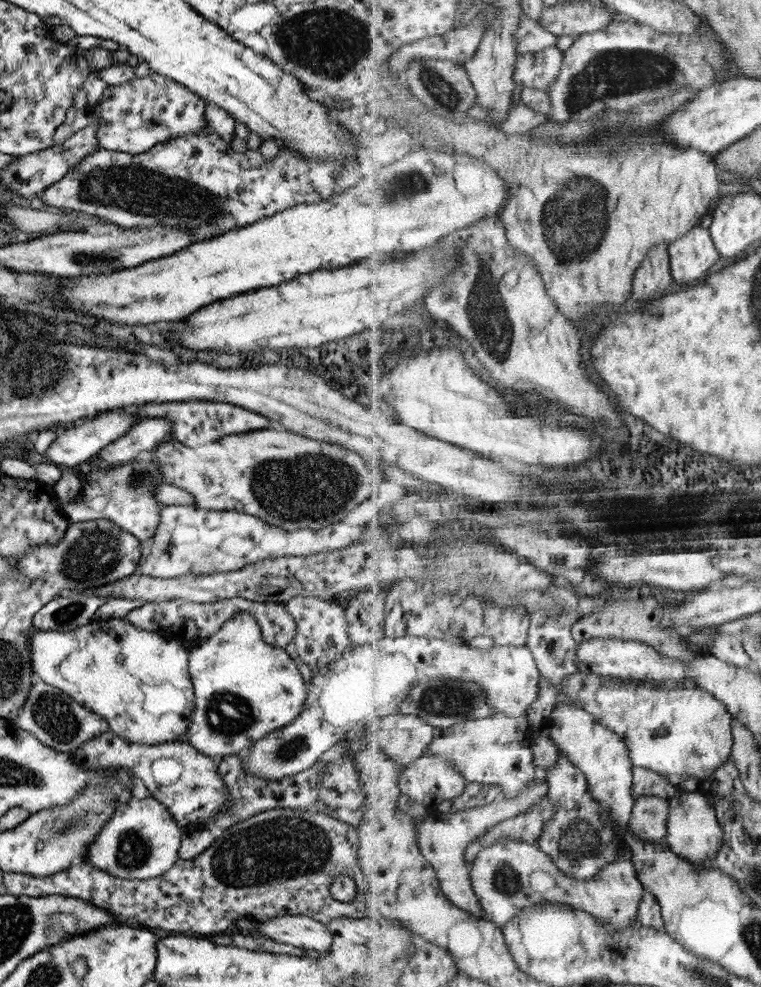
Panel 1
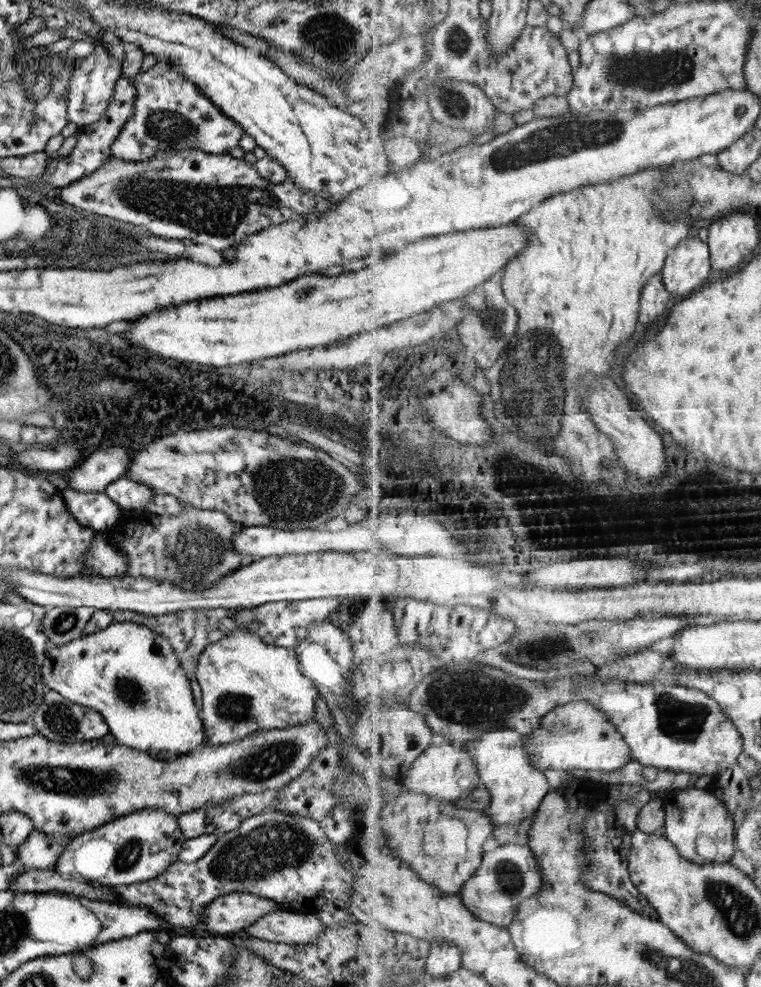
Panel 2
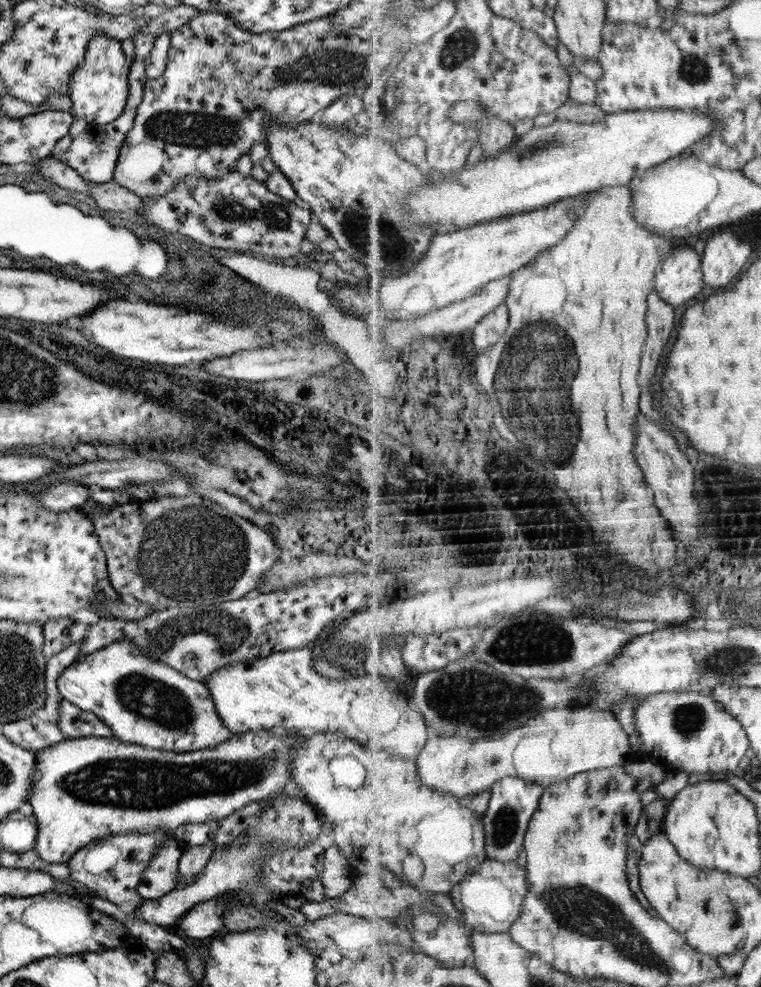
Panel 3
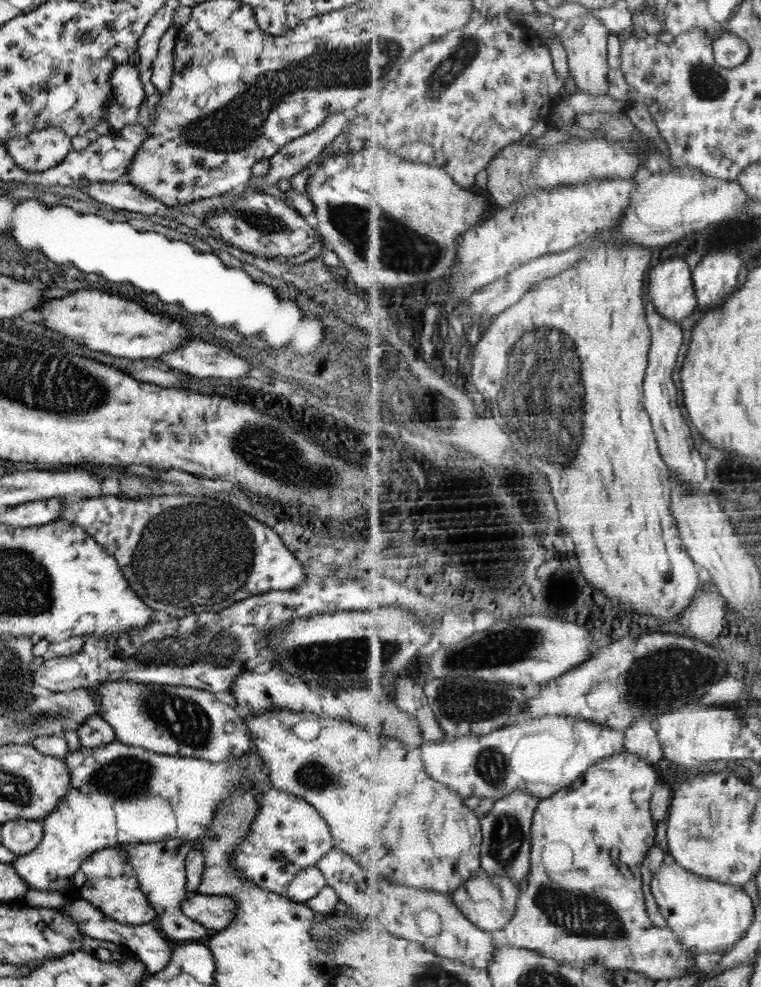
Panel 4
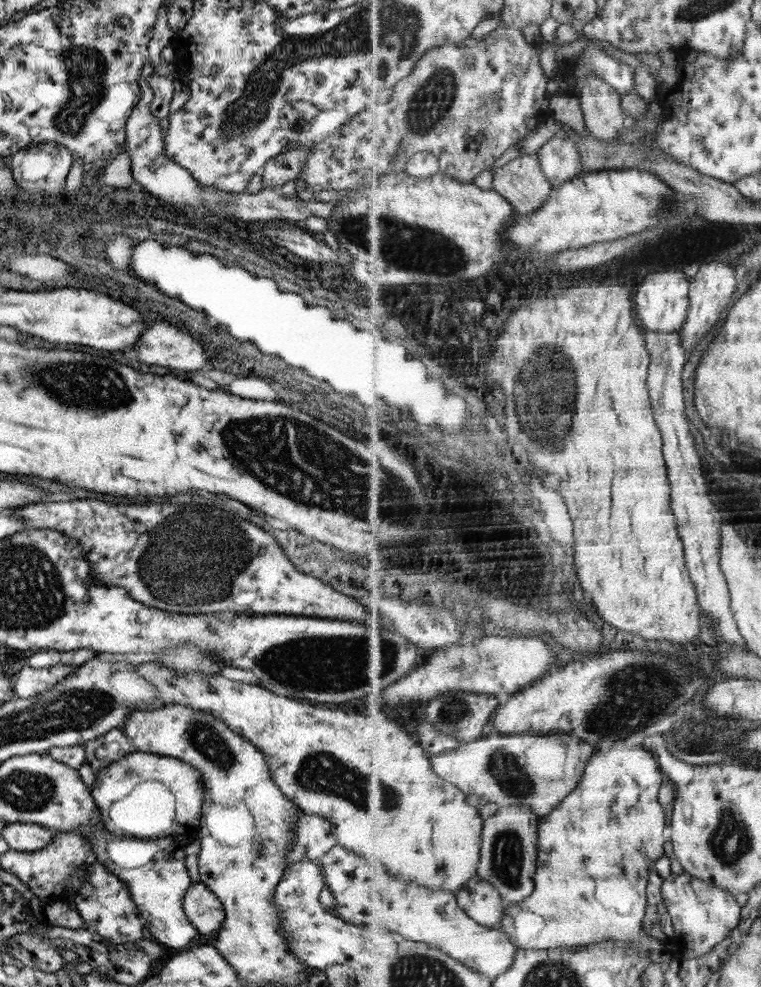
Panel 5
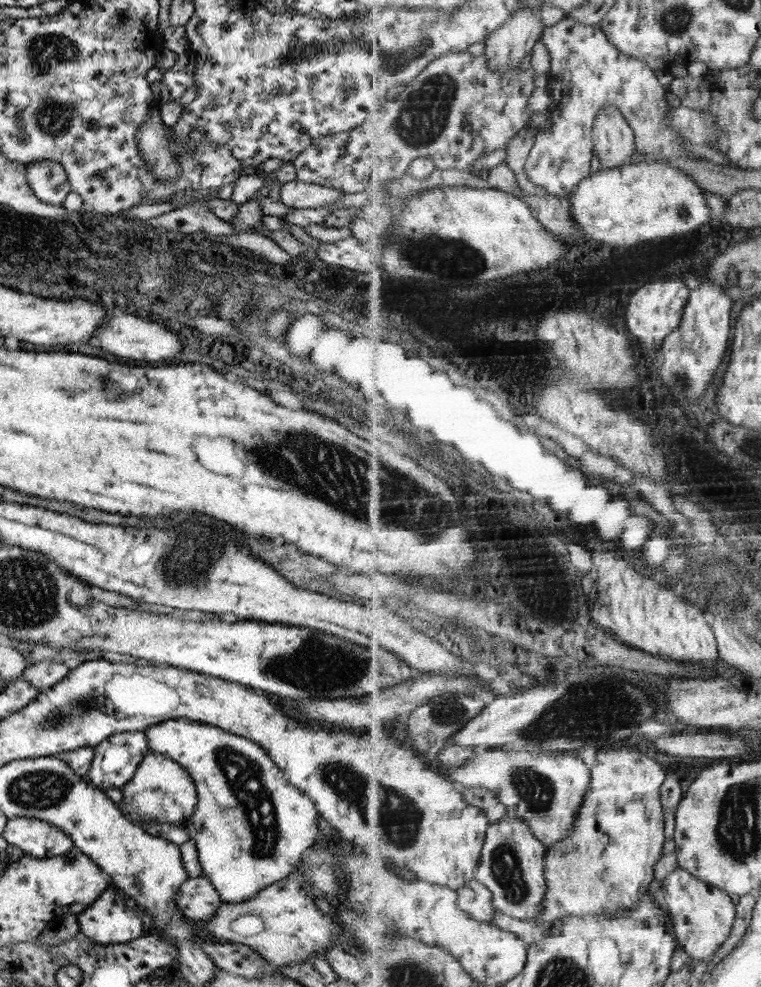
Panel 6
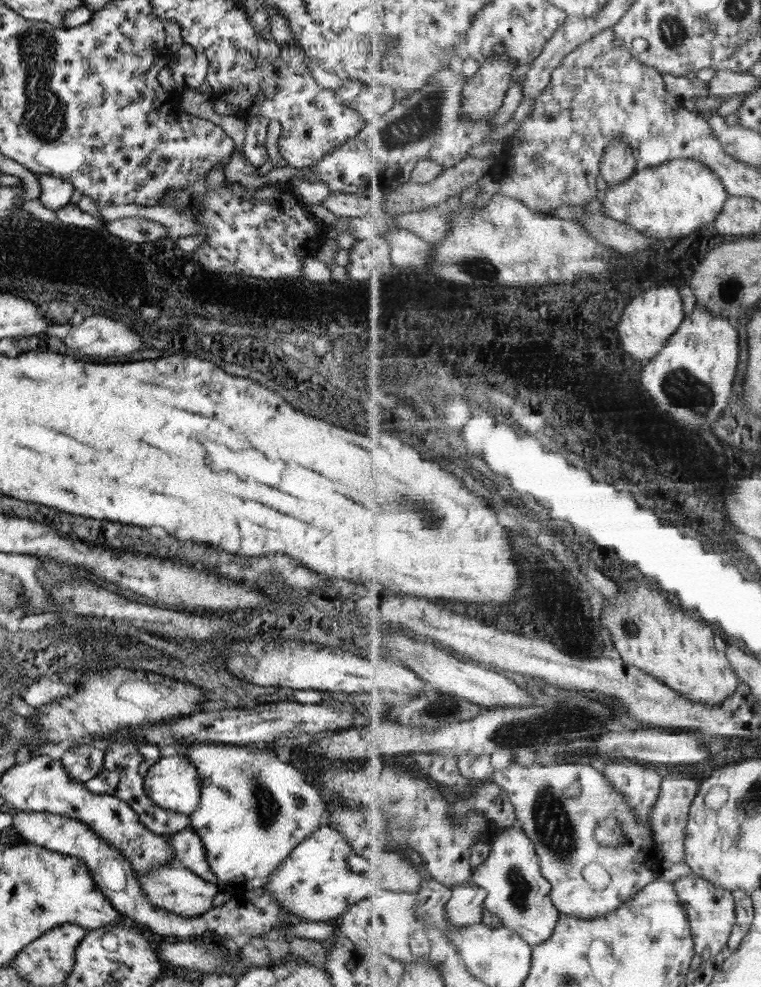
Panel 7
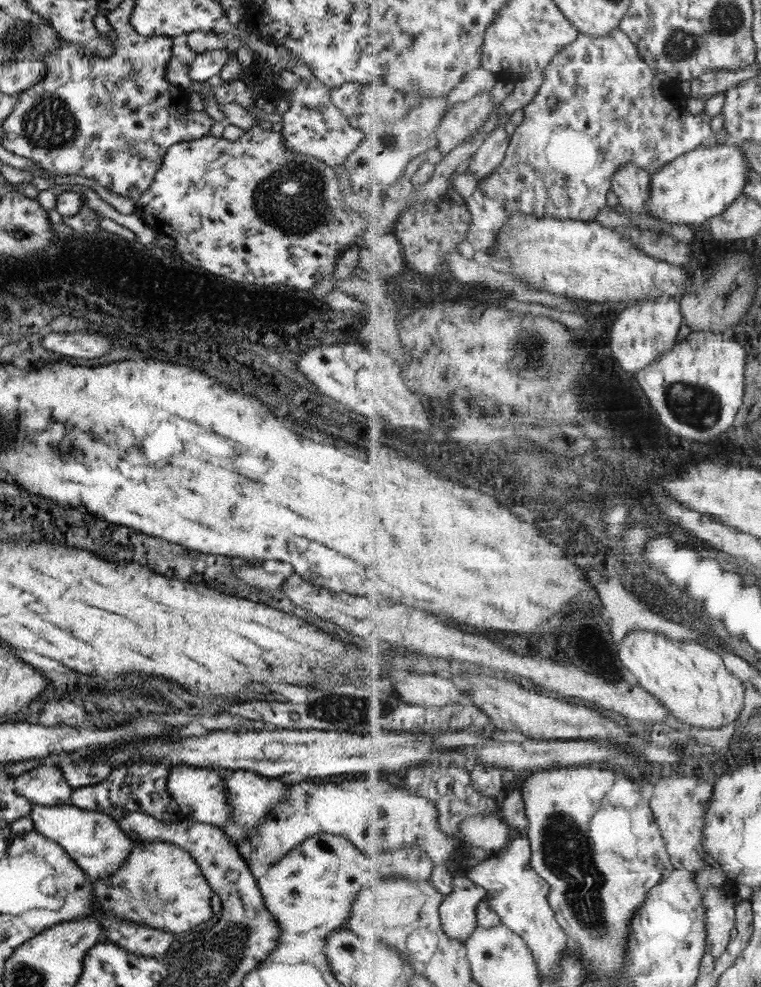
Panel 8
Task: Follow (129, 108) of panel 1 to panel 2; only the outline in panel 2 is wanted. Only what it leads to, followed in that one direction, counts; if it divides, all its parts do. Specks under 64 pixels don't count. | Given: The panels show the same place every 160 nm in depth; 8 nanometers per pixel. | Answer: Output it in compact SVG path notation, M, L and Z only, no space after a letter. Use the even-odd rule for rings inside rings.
M159 59L155 66L143 72L139 71L133 77L132 85L136 94L133 114L114 136L115 140L110 144L111 156L126 163L135 163L151 159L159 151L199 149L209 154L223 154L229 153L231 147L238 146L237 142L243 134L239 126L229 117L225 117L215 104L196 89L196 84L186 80L172 64L168 64L168 60Z

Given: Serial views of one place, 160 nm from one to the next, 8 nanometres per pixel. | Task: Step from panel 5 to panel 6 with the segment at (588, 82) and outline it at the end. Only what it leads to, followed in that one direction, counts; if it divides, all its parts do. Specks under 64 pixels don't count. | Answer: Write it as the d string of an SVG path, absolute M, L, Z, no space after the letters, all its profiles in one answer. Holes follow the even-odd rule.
M615 106L600 110L593 127L593 136L596 141L595 152L602 168L620 167L637 151L636 132Z

